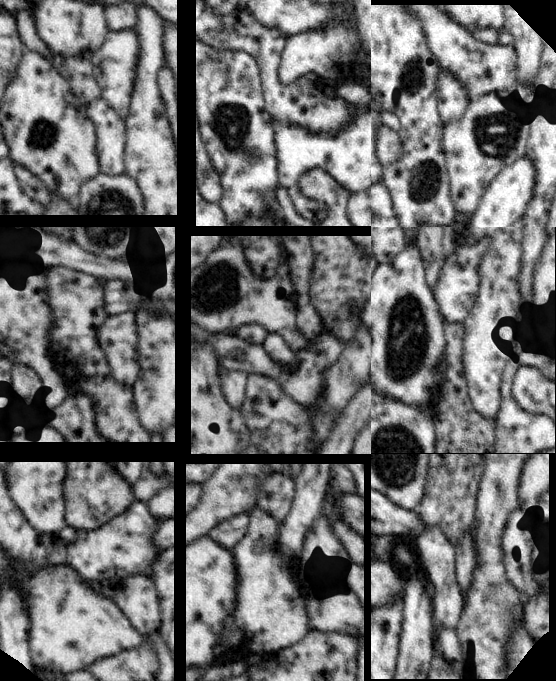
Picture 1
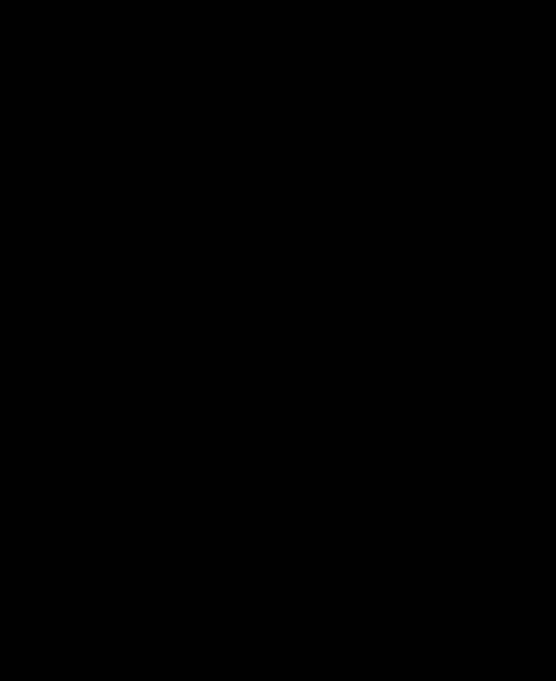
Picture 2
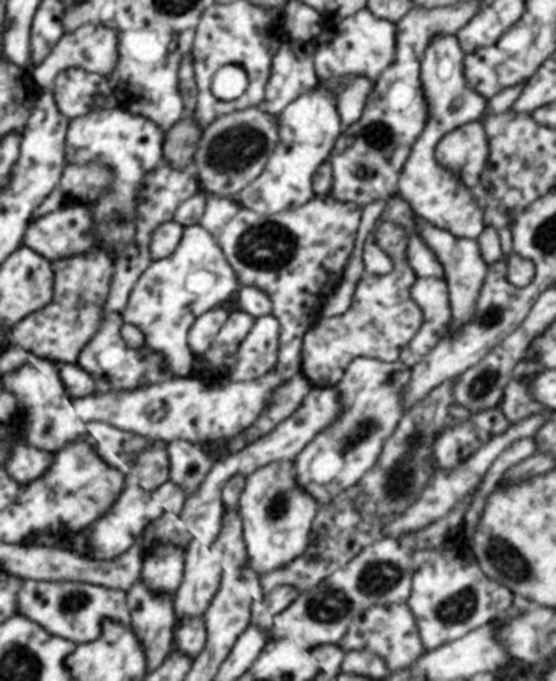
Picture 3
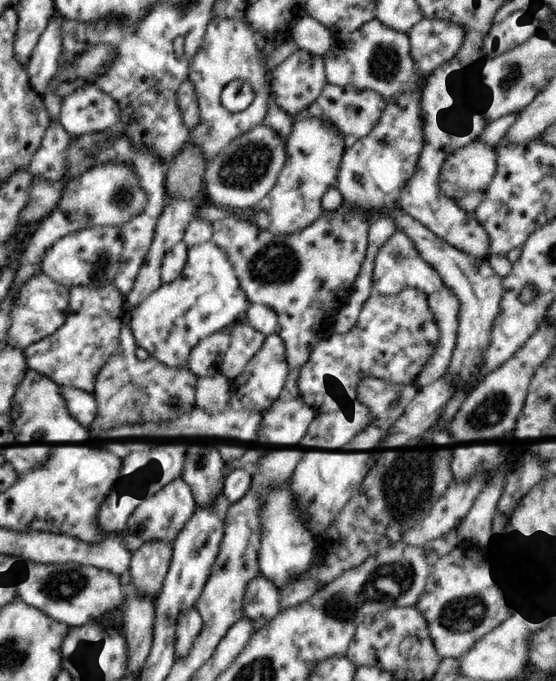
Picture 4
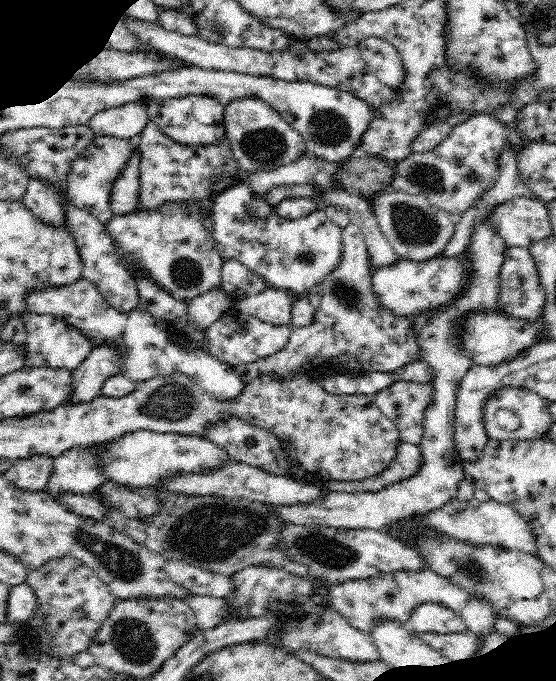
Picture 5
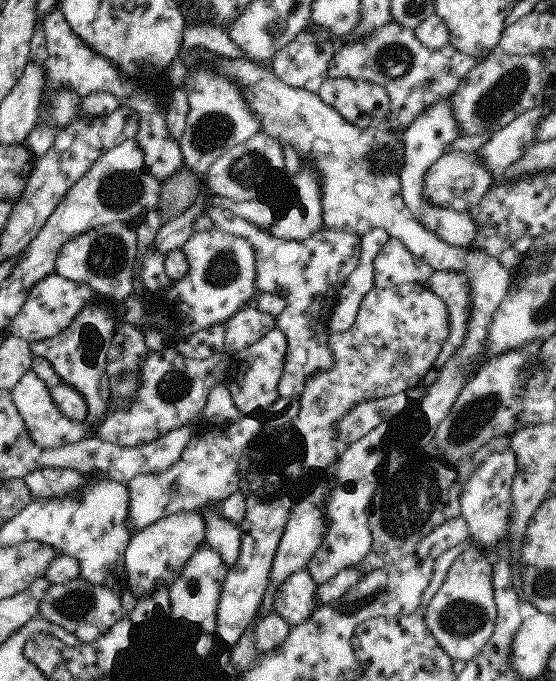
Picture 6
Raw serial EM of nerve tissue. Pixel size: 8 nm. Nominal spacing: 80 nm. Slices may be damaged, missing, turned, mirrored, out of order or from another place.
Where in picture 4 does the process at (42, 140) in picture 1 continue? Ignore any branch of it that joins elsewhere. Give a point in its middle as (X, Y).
(231, 51)

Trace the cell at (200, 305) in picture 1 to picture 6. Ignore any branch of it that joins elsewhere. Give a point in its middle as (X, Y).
(310, 273)

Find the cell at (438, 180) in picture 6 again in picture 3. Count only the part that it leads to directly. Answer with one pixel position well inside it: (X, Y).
(465, 151)

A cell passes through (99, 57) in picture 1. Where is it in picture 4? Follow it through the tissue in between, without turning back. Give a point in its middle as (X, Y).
(378, 59)

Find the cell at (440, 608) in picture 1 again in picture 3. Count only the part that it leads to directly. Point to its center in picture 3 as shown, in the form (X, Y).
(250, 643)

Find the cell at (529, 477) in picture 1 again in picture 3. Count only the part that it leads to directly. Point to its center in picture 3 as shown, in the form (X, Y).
(390, 631)

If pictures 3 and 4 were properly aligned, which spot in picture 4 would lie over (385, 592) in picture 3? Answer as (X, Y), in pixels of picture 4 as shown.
(393, 595)

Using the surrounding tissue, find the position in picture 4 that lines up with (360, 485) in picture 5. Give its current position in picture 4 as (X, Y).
(444, 354)

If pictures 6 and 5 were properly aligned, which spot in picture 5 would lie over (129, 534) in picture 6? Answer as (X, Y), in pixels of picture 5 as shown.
(36, 311)

